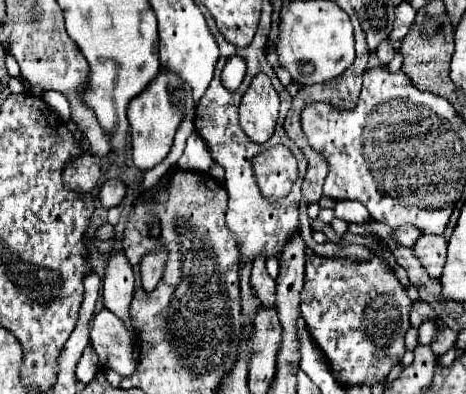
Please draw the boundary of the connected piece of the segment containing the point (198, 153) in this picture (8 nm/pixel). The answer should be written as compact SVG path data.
M193 133L187 139L185 153L179 159L179 167L181 169L189 169L189 171L207 173L211 165L213 165L213 157L209 155L209 149L205 147L205 141L197 133Z

